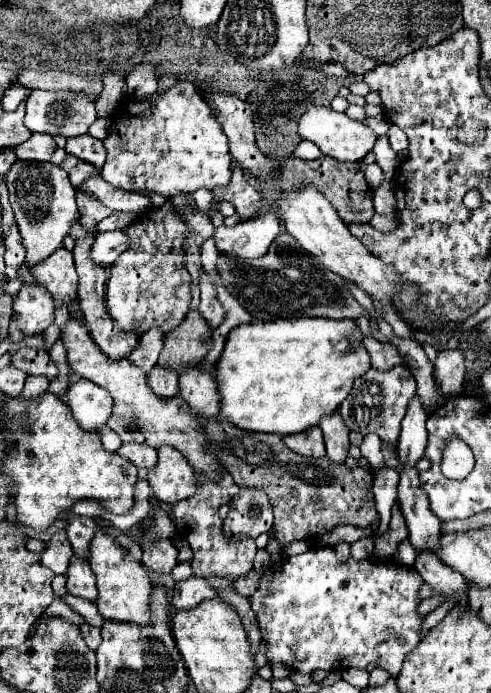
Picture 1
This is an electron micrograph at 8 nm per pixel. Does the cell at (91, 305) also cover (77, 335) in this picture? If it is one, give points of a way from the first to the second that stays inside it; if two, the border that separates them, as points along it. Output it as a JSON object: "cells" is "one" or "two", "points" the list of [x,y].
{"cells":"two","points":[[82,320],[85,322],[86,329],[90,332],[90,337],[108,357],[114,359],[129,357]]}

